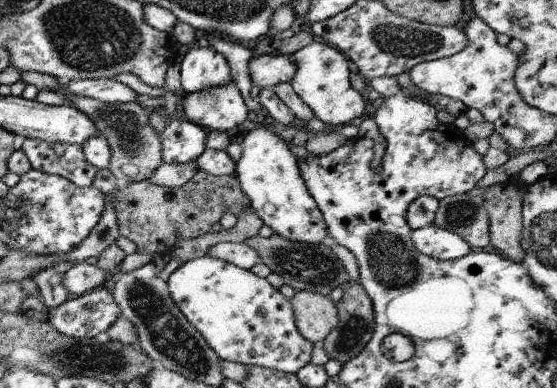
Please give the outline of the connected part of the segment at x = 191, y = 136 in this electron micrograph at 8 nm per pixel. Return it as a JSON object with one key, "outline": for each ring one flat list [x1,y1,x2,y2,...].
{"outline":[[173,117,159,133,161,159,168,164,195,161,205,149,206,132,197,124]]}

